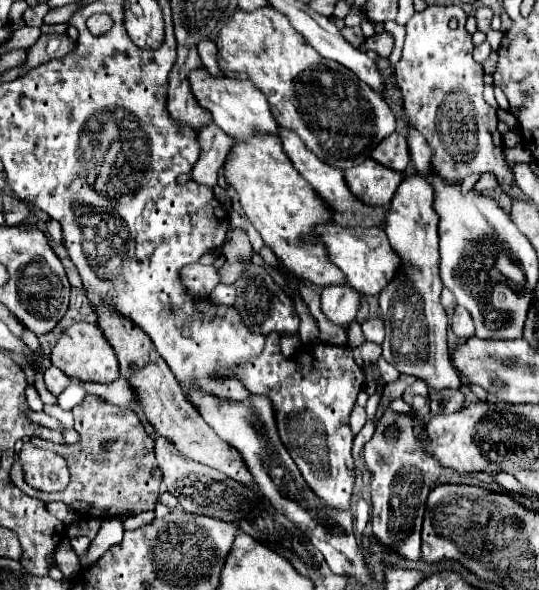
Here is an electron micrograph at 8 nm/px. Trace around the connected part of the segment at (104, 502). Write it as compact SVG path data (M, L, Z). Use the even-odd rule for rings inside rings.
M87 395L75 409L75 429L81 435L81 441L75 445L53 445L49 441L31 439L33 447L59 451L63 459L67 459L71 481L67 489L61 493L37 491L26 482L21 490L30 497L41 501L63 501L79 515L89 517L119 517L125 511L153 511L161 485L161 471L155 461L153 439L145 433L143 423L139 421L135 411L117 409L113 405L105 405L101 399Z

